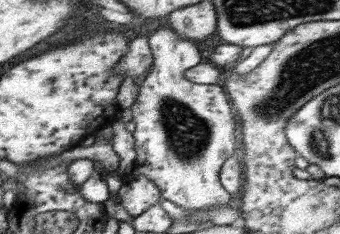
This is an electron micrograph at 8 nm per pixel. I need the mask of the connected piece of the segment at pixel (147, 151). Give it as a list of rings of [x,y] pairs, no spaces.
[[[167,23],[162,24],[147,36],[147,43],[152,55],[152,66],[145,79],[138,86],[138,93],[129,106],[131,121],[135,123],[132,132],[134,149],[134,166],[132,171],[140,172],[150,179],[159,190],[160,197],[171,203],[184,207],[189,211],[208,210],[217,205],[227,204],[230,193],[226,192],[219,183],[218,173],[221,164],[232,155],[237,145],[235,133],[235,115],[231,114],[231,107],[221,86],[203,86],[187,81],[182,73],[201,61],[195,44],[170,28]]]

